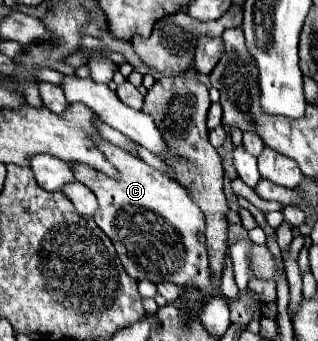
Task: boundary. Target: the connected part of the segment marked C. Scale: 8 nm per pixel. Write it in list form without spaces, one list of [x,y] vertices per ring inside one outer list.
[[[94,136],[94,142],[118,170],[118,176],[110,178],[104,172],[78,162],[70,162],[70,166],[74,168],[78,182],[96,194],[98,212],[94,214],[94,222],[112,240],[128,276],[150,282],[168,280],[174,284],[214,288],[206,254],[204,216],[188,192],[138,156],[114,146],[102,136]]]

